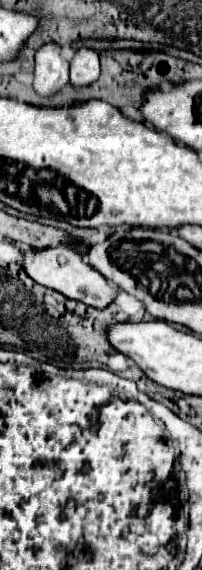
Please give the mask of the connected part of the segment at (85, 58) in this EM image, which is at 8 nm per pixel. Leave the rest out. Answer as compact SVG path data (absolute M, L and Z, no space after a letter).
M79 49L71 61L71 85L87 87L99 79L99 55L91 49Z

